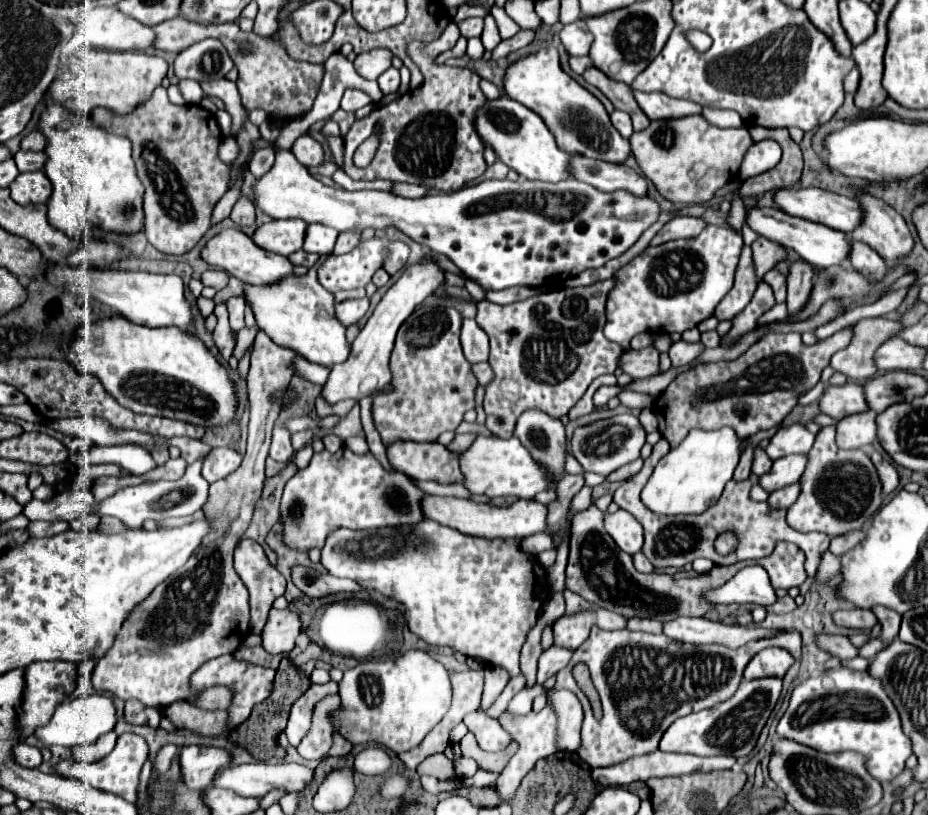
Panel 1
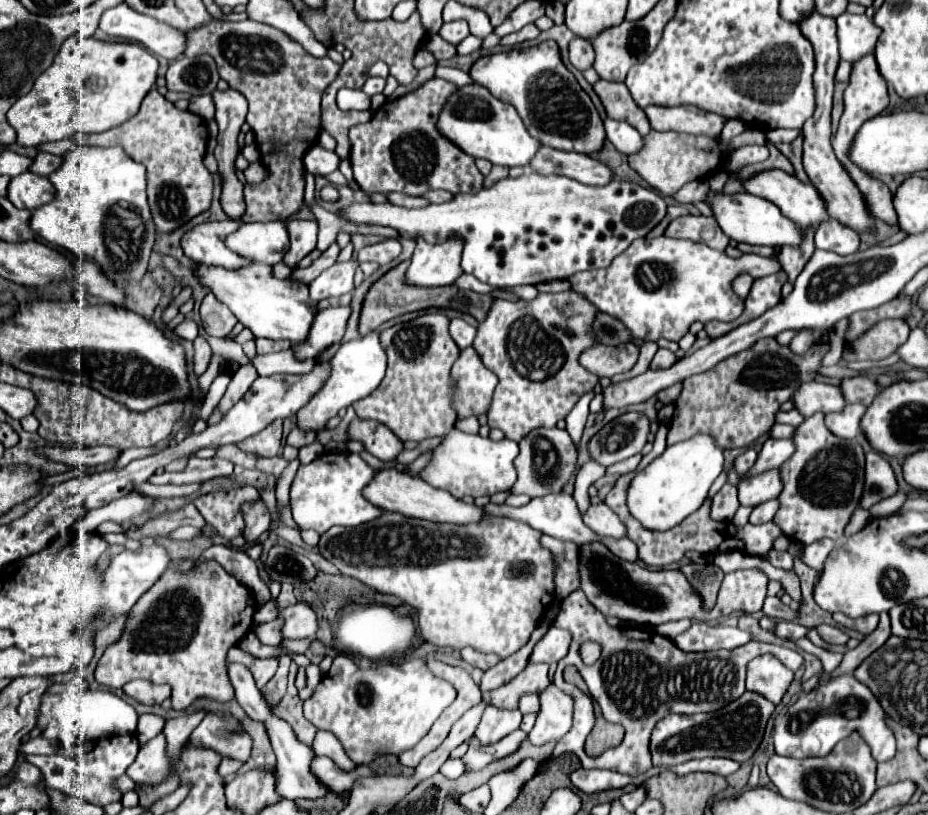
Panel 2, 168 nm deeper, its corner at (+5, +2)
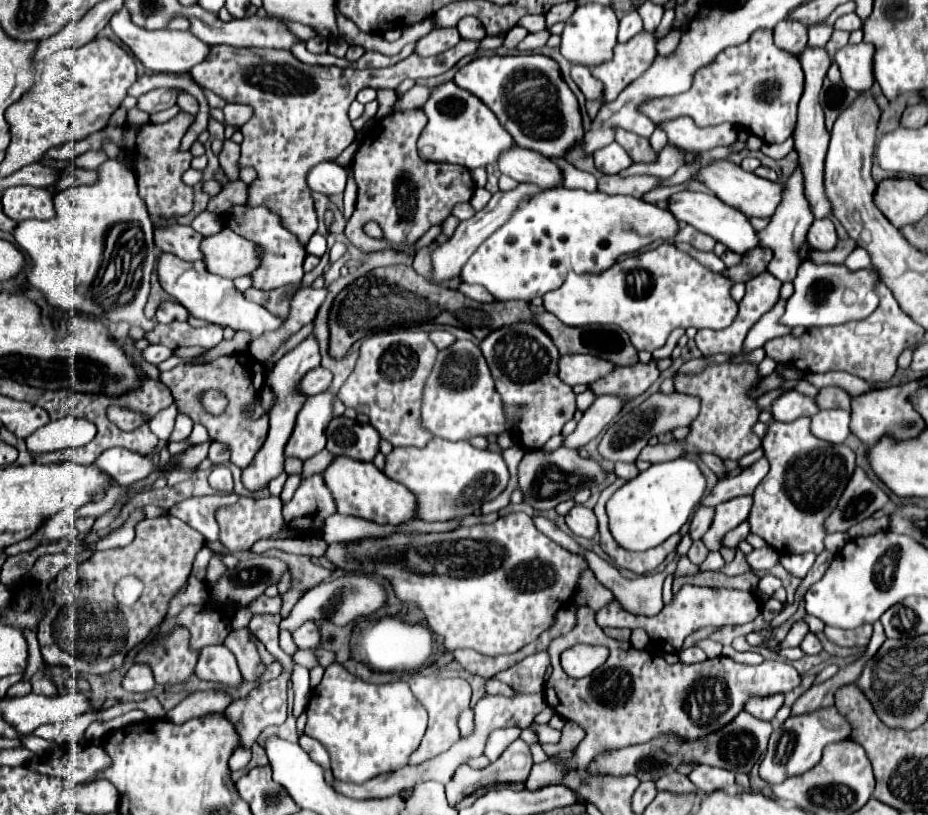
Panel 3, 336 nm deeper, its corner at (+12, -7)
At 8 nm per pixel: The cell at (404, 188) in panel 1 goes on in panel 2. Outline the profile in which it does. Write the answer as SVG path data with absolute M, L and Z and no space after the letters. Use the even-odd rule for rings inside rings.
M427 190L425 194L423 194L423 198L425 200L429 200L429 202L437 202L437 204L443 204L443 202L447 202L447 200L451 200L451 192L445 192L445 190Z

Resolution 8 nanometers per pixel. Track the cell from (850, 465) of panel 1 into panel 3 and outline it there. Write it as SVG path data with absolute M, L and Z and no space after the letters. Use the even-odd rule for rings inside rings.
M800 417L790 423L772 421L768 425L768 433L762 437L764 457L770 463L770 471L760 481L756 491L752 493L754 505L748 517L750 531L760 535L772 549L778 553L822 553L824 551L824 519L836 507L836 501L844 493L852 473L854 473L854 451L846 445L832 445L822 441L810 433L810 417Z

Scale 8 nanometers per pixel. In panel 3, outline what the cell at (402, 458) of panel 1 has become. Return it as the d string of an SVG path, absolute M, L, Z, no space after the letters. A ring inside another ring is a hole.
M332 417L326 429L326 449L332 455L348 455L358 461L372 461L378 453L380 435L370 423L348 417Z

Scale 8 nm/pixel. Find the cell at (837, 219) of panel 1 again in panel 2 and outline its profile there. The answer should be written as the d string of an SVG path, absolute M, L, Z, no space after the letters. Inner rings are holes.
M767 170L761 174L755 174L753 178L749 178L747 182L743 182L745 190L749 194L761 196L769 202L773 202L775 206L781 208L781 212L785 216L791 216L791 220L795 220L801 228L817 228L821 222L831 220L829 212L827 212L827 204L823 200L823 196L817 192L817 188L813 188L813 184L803 184L799 182L795 176L781 172L781 170Z

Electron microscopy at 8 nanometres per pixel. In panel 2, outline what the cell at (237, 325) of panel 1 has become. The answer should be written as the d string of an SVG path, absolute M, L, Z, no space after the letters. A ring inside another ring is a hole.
M207 294L203 298L201 322L203 322L205 332L215 338L225 338L237 324L235 314L231 314L229 308L223 302L219 302L213 294Z

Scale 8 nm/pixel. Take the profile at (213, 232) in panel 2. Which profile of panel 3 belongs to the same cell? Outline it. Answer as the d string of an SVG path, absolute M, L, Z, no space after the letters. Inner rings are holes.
M166 225L154 227L154 243L160 251L172 253L184 261L198 261L202 259L200 253L202 235L196 233L188 225Z

